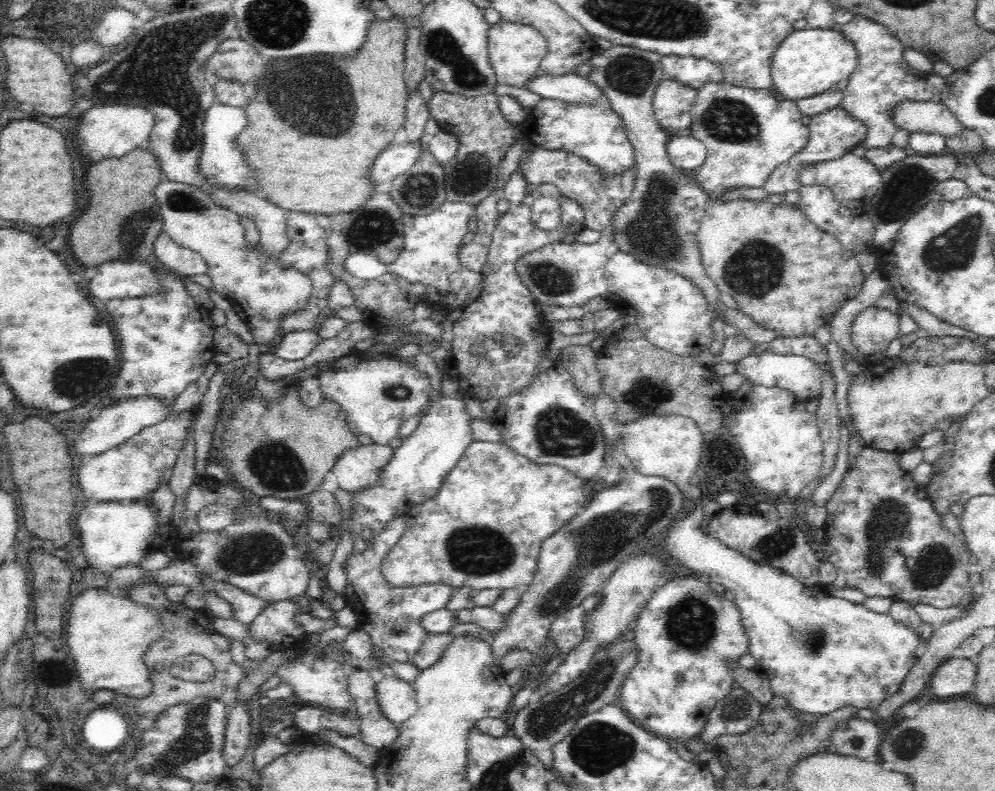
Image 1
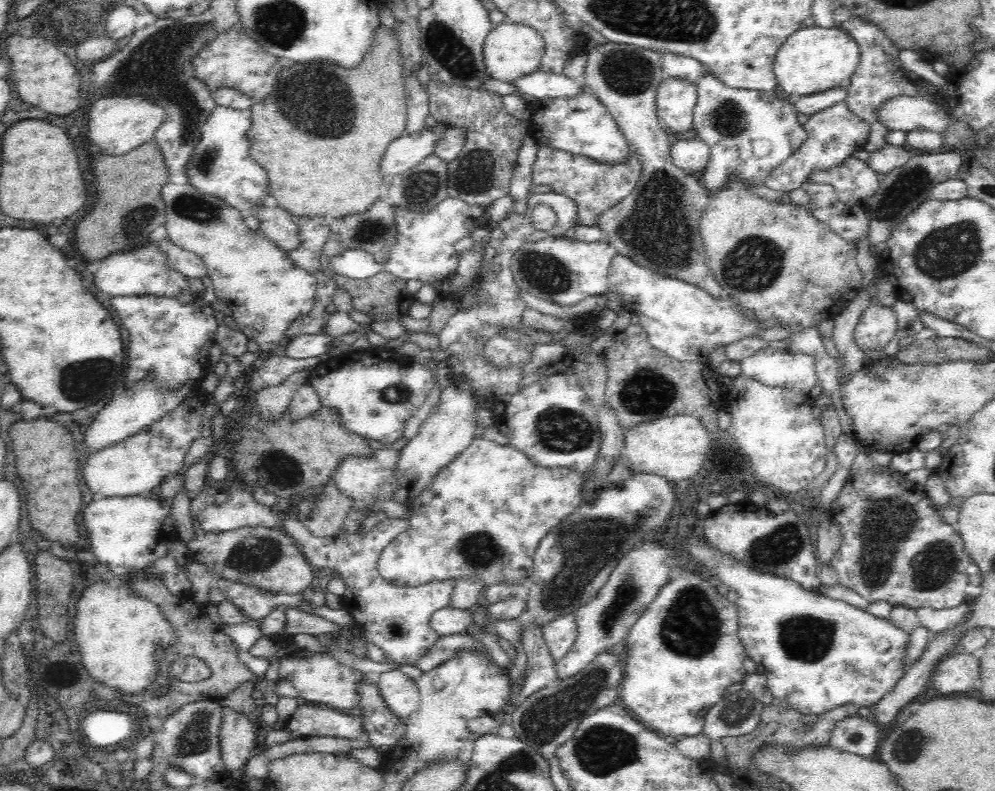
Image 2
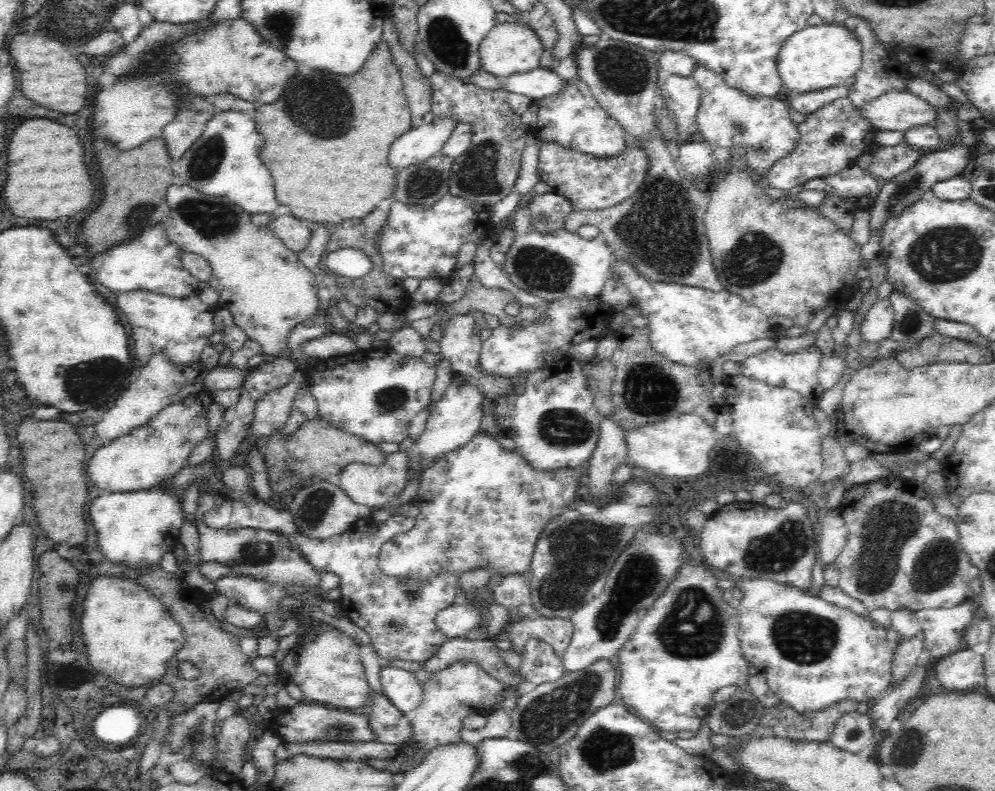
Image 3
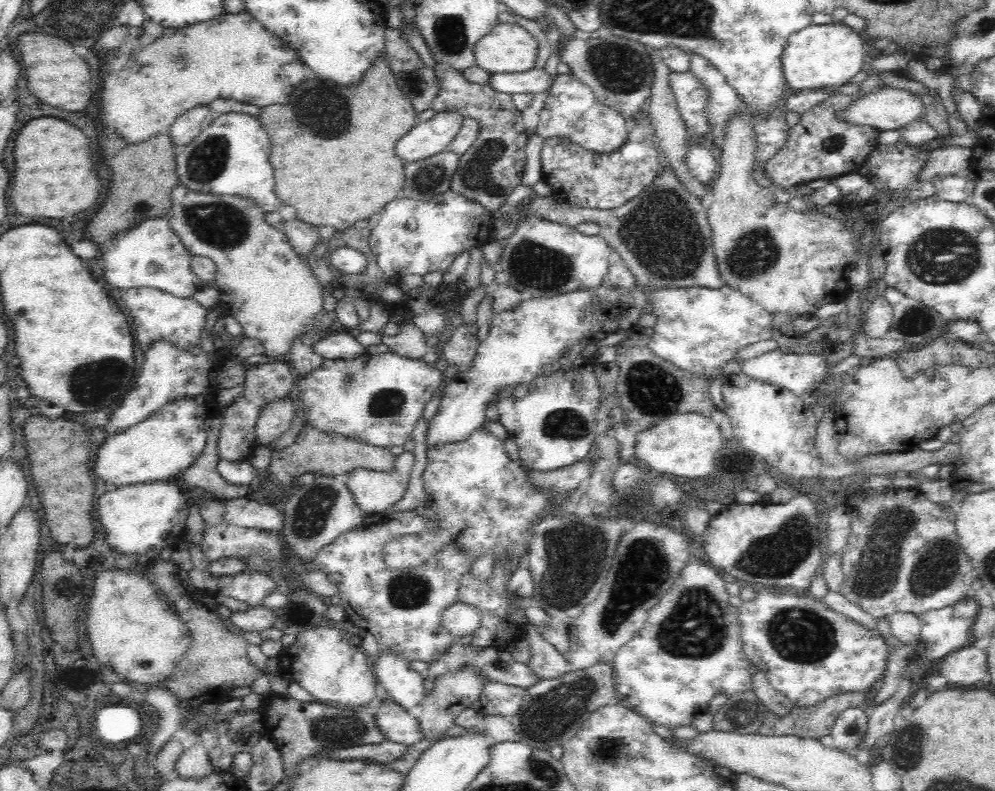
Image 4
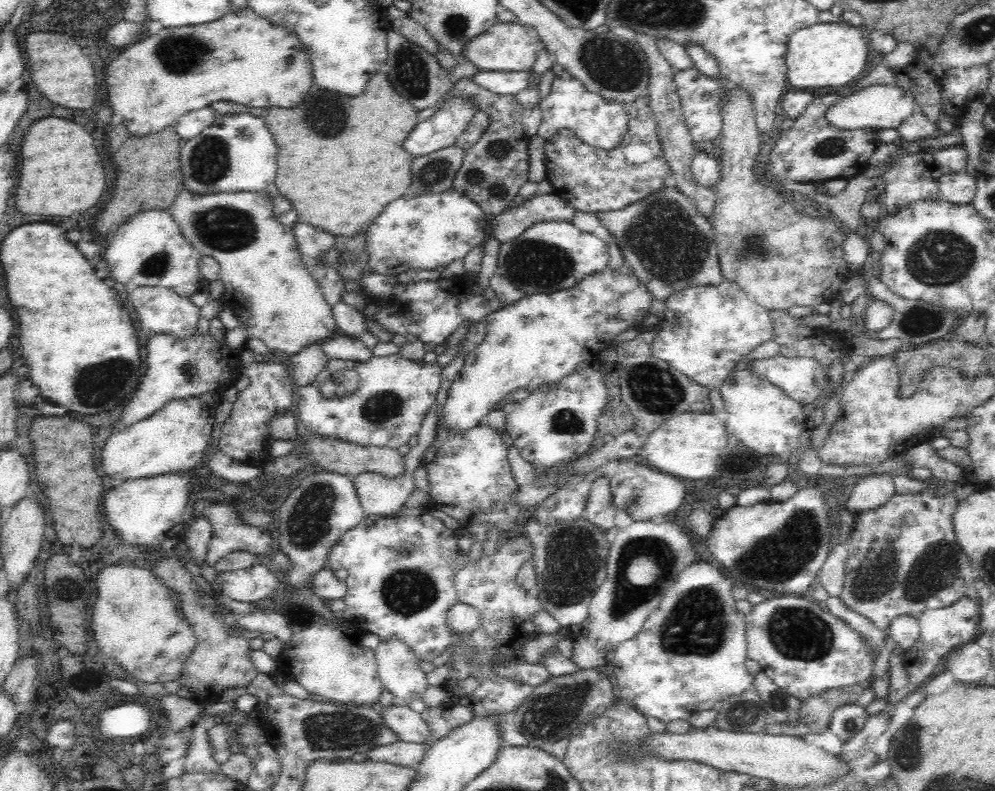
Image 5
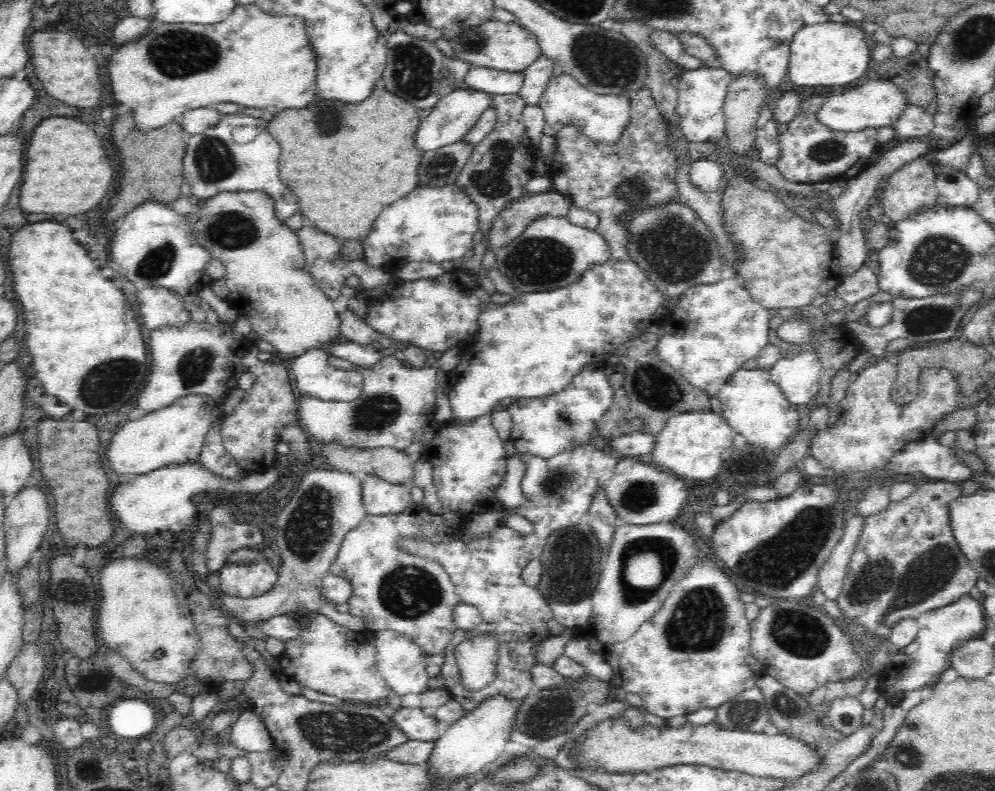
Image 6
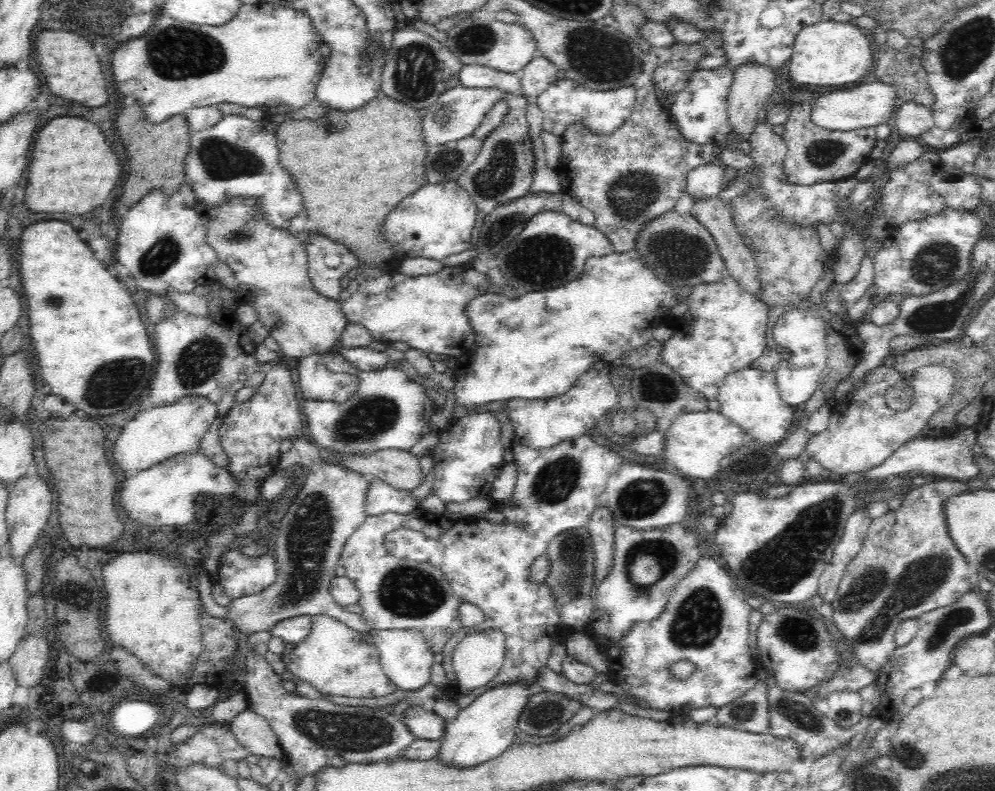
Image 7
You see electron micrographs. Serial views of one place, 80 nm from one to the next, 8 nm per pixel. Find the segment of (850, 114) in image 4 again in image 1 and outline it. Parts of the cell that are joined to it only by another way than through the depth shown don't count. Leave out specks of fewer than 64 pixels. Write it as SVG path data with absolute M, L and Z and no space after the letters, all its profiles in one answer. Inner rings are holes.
M903 102L893 116L896 126L911 133L939 134L950 138L958 136L964 126L944 103Z

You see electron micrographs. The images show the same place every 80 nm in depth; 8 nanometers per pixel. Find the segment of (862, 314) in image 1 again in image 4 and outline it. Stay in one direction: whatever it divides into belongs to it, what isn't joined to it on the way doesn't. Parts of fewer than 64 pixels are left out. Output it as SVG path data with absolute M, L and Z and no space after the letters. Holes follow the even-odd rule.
M872 296L865 308L864 322L861 326L868 338L884 338L888 336L893 323L893 308L886 297Z

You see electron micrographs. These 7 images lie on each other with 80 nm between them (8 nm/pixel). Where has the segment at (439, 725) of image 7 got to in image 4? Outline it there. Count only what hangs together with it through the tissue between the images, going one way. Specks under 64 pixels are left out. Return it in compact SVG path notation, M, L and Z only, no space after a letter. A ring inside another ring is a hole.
M384 698L382 704L374 711L374 723L382 731L384 740L406 745L416 744L422 740L418 721L407 710L402 709L390 698Z

